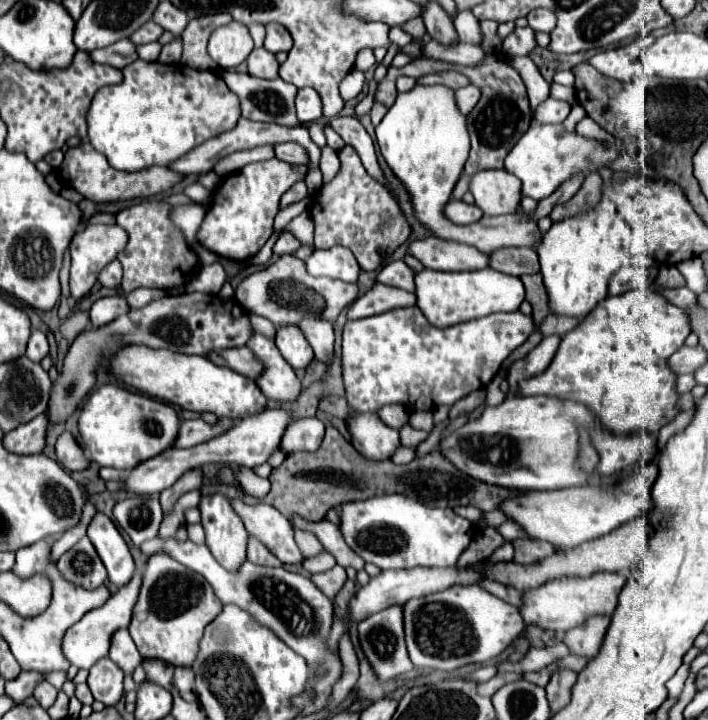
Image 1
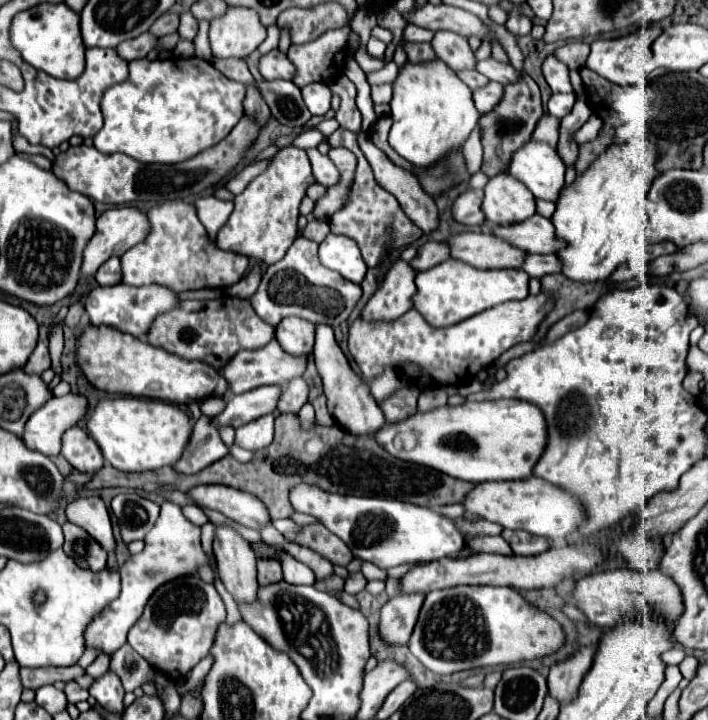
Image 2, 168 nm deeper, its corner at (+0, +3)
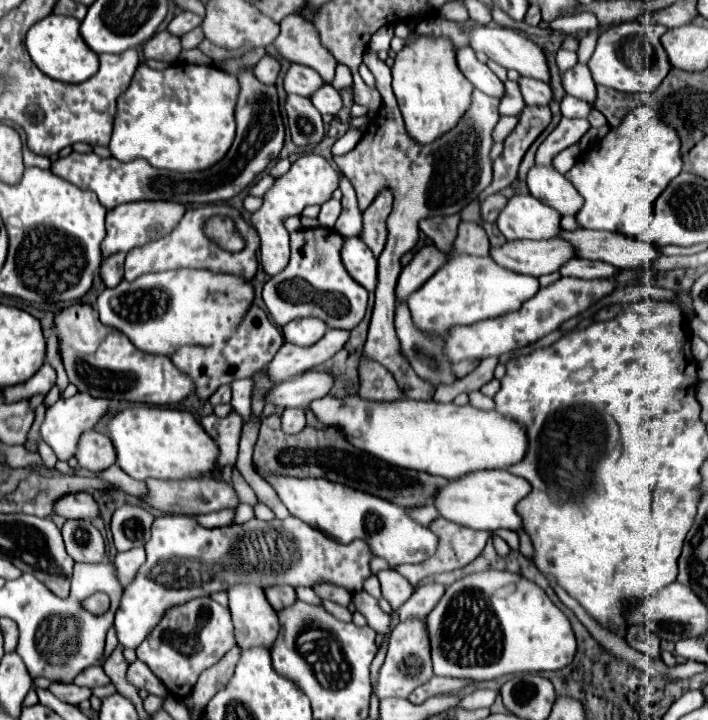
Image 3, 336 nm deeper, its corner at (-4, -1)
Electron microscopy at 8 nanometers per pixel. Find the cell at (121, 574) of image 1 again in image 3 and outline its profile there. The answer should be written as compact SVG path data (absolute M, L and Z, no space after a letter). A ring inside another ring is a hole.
M72 492L72 496L62 496L60 500L56 500L56 508L54 514L62 516L62 518L96 518L100 516L100 508L96 504L96 500L92 498L92 494L88 492Z

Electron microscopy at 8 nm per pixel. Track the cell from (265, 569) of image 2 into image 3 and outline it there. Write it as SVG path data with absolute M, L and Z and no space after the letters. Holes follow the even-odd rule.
M274 586L274 588L268 588L266 598L268 598L270 606L276 612L280 612L280 608L288 608L288 604L296 602L296 592L292 586Z

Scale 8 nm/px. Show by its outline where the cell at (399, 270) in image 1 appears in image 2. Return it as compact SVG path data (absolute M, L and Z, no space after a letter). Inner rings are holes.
M426 242L424 246L420 246L420 250L418 250L416 258L410 262L410 266L416 272L424 272L432 266L438 266L446 258L448 258L448 248L442 242Z

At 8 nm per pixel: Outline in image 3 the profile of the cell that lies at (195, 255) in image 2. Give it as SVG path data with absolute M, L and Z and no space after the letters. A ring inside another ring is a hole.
M206 204L206 206L198 206L198 208L192 208L184 214L184 218L180 220L180 224L164 238L160 240L154 240L154 242L148 242L140 248L132 248L128 254L126 254L126 264L124 264L124 278L126 280L134 280L142 274L148 274L148 272L162 272L162 270L174 270L174 268L206 268L206 270L214 270L214 272L230 272L230 274L238 274L246 280L252 280L256 270L258 270L258 258L256 258L256 252L258 252L258 246L260 246L260 238L256 236L256 230L248 224L246 216L228 206L228 204ZM216 214L222 214L222 216L230 216L234 222L236 222L236 228L238 232L244 236L246 240L246 248L242 252L226 252L222 248L218 248L214 242L210 242L204 232L202 232L202 224L210 218L210 216L216 216Z

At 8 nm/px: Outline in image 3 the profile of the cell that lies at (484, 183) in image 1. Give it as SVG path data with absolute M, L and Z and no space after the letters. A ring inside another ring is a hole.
M516 194L498 216L506 240L550 240L562 230L560 214L530 194Z

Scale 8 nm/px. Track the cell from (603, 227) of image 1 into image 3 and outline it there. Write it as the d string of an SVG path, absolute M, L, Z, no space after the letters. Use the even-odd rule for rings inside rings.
M638 106L624 116L620 128L610 128L604 138L590 144L566 174L584 198L584 206L576 214L576 220L582 228L610 230L640 238L652 222L652 204L682 168L684 162L680 158L678 132L672 130L650 106Z

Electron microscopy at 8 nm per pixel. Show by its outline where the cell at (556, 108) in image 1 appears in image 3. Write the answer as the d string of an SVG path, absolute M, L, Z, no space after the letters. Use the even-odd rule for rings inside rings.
M566 96L560 104L560 110L562 110L562 116L566 116L566 118L586 118L592 110L592 104L584 104L584 100Z

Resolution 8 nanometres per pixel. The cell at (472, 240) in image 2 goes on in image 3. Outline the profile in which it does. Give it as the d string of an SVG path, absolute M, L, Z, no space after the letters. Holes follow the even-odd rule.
M516 240L506 242L500 248L490 248L490 256L506 266L508 270L514 270L518 274L530 274L530 276L542 276L556 272L560 264L566 264L576 256L572 252L572 244L568 240Z

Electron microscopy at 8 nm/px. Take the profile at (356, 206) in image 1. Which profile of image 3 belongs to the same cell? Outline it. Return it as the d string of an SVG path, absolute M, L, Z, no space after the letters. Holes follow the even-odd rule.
M382 190L370 204L370 208L364 212L364 232L360 238L374 252L376 258L380 256L388 238L386 218L390 216L390 212L392 212L392 192L388 190Z

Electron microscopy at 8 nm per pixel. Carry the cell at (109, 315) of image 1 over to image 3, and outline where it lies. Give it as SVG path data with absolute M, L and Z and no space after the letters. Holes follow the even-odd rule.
M178 268L144 274L132 282L122 280L116 288L106 288L96 308L100 322L124 332L130 342L148 354L172 356L180 344L212 346L230 340L254 302L254 286L240 276L224 276L200 268Z

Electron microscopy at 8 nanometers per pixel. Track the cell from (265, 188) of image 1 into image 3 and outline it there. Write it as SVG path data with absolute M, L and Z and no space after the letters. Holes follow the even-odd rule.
M306 154L298 158L292 164L292 168L284 176L280 176L274 182L274 186L266 192L262 208L252 214L252 226L256 228L260 236L260 262L266 274L274 276L282 272L282 268L288 264L290 238L288 238L288 230L282 226L282 220L288 216L300 216L302 210L310 204L324 204L326 200L330 200L332 192L338 188L338 182L340 182L340 176L328 164L328 160L316 154Z

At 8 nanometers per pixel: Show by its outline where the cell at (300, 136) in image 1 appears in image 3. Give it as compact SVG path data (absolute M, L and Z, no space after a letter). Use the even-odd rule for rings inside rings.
M266 54L266 56L260 60L260 64L256 64L254 74L256 74L256 78L258 78L260 82L274 84L276 78L278 78L278 74L280 74L280 62L278 62L274 56Z

